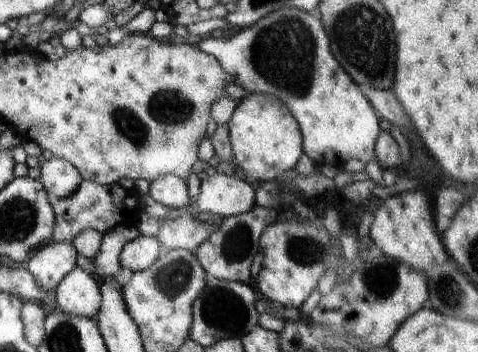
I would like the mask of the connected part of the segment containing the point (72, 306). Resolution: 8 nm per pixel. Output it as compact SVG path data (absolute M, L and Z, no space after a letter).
M76 266L57 287L54 300L64 313L98 319L102 301L100 282L85 269Z

